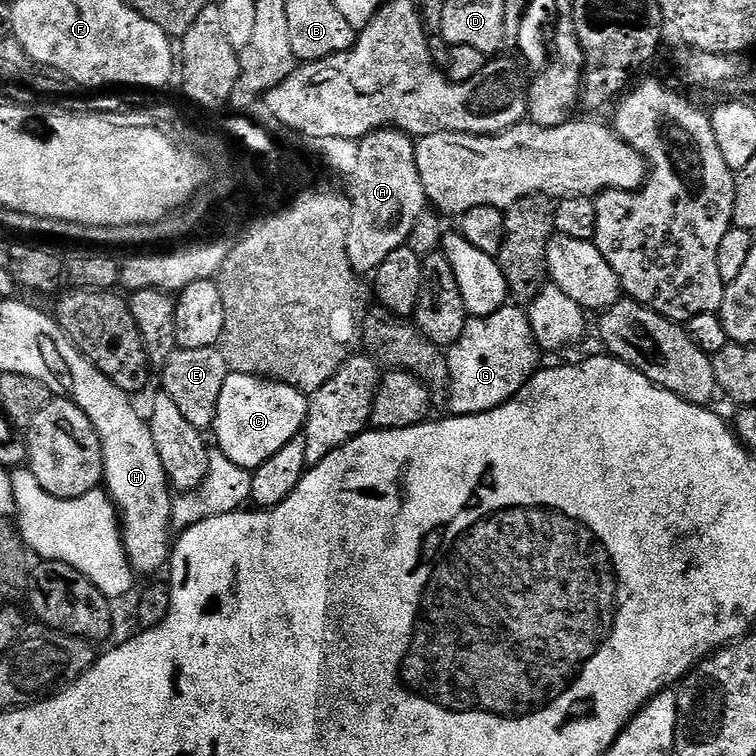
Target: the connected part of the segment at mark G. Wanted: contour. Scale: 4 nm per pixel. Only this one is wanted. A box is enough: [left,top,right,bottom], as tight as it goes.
[447,304,542,416]

